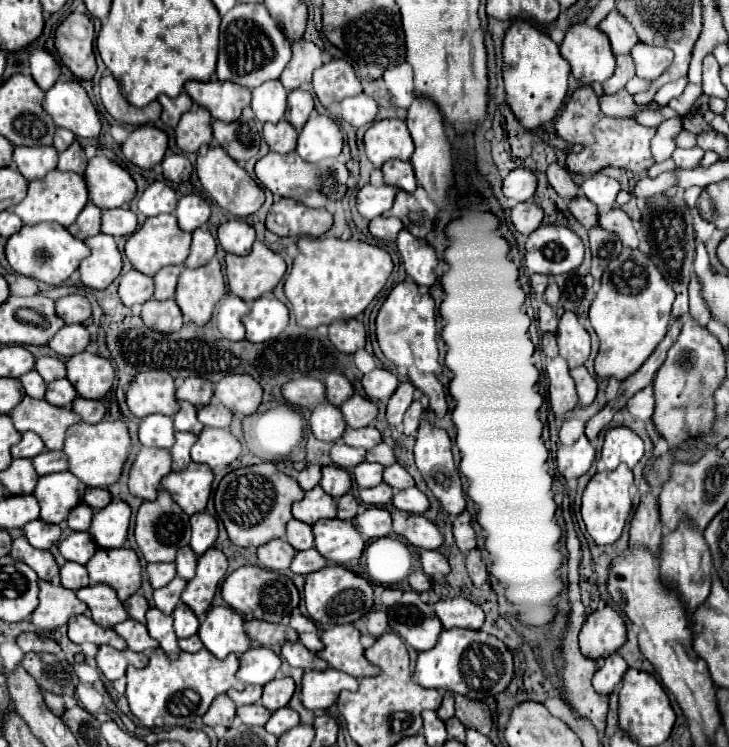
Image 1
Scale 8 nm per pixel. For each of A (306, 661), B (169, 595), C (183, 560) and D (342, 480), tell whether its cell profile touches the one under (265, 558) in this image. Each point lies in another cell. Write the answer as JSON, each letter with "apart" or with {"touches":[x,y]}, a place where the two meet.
{"A":"apart","B":"apart","C":"apart","D":"apart"}

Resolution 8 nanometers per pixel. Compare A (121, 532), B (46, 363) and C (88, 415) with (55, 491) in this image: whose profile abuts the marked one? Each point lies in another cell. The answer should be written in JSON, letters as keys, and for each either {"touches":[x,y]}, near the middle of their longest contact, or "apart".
{"A":"apart","B":"apart","C":"apart"}

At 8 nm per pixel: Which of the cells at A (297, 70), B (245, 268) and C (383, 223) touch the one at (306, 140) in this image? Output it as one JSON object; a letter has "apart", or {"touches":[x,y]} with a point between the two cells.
{"A":"apart","B":"apart","C":"apart"}

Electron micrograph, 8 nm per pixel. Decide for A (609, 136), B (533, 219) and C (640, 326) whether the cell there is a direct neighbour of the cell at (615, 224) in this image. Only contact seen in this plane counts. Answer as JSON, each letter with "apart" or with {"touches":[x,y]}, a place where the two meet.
{"A":"apart","B":"apart","C":{"touches":[630,247]}}

